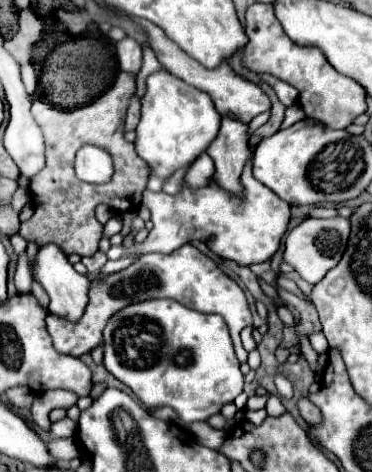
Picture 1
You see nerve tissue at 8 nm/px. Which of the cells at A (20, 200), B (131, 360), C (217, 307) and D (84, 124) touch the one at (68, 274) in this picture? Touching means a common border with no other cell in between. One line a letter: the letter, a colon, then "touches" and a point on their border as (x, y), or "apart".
A: apart
B: apart
C: touches (83, 311)
D: touches (56, 245)

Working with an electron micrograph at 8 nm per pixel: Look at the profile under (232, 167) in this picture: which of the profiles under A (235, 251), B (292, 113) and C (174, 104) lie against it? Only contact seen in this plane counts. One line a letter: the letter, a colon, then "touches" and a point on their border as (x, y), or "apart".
A: touches (239, 182)
B: apart
C: touches (215, 135)

